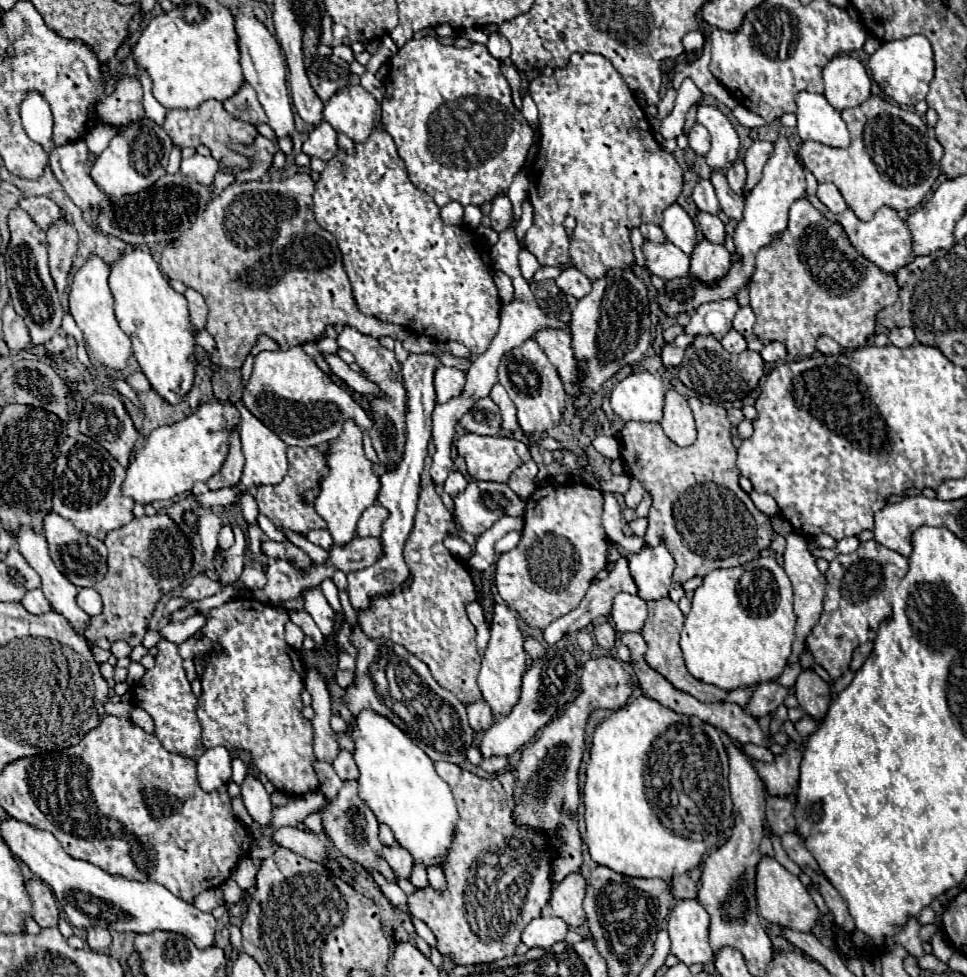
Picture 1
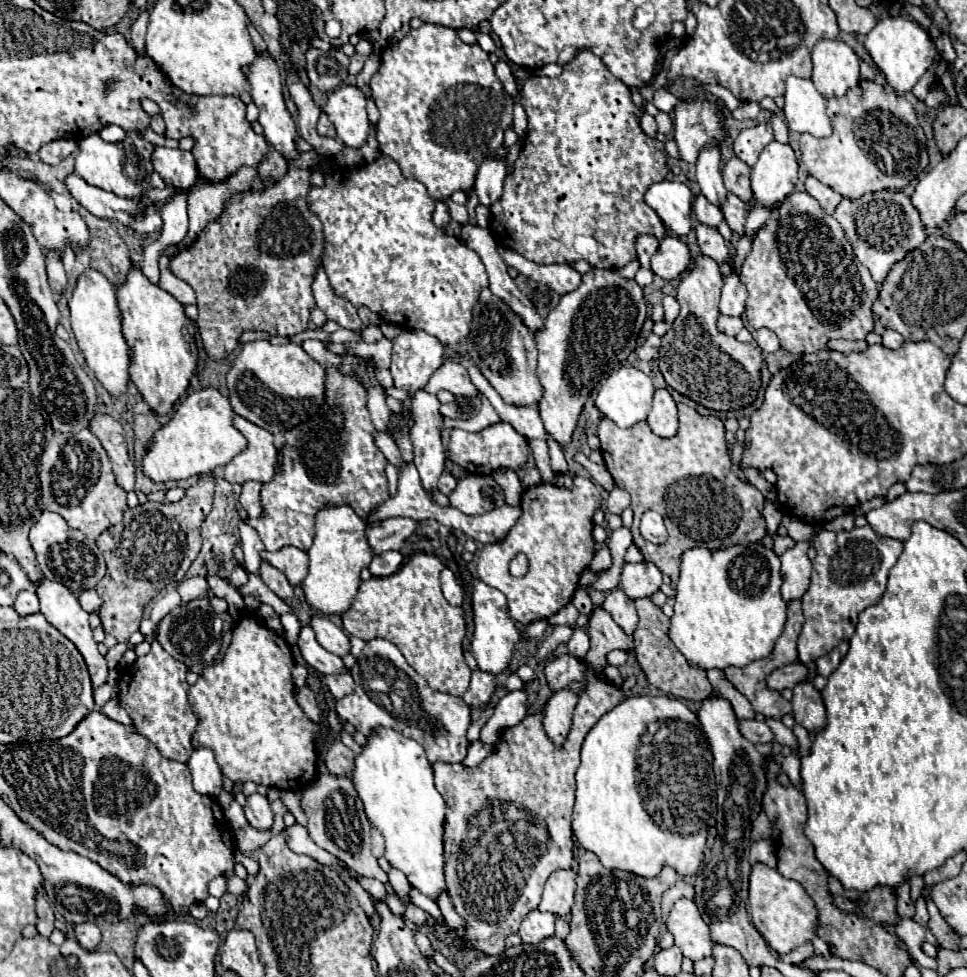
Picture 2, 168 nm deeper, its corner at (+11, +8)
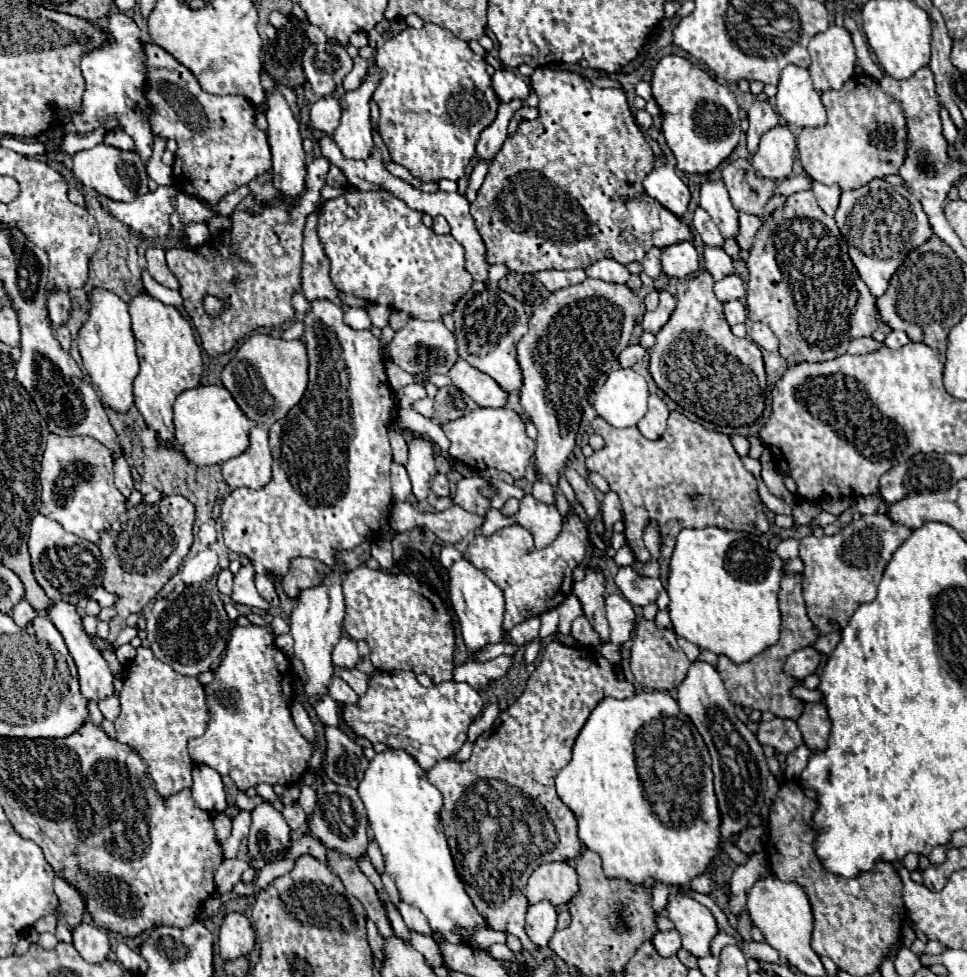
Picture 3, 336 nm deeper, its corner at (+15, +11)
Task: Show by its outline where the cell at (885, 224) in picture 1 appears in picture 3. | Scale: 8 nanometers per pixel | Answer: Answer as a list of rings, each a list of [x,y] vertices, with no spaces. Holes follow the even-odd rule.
[[[874,179],[860,189],[844,191],[834,219],[848,243],[854,267],[876,297],[886,291],[890,277],[902,265],[906,255],[932,237],[932,227],[928,225],[920,201],[906,187],[890,185],[884,179]]]

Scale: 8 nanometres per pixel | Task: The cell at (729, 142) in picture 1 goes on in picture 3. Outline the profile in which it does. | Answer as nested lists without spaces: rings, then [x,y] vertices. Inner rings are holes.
[[[706,179],[700,187],[700,207],[710,213],[724,237],[736,237],[738,211],[732,207],[728,189],[720,179]]]

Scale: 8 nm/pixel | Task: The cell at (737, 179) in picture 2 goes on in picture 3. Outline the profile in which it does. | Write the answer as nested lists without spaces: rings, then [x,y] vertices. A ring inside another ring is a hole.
[[[738,159],[734,163],[722,165],[722,181],[730,193],[730,201],[736,211],[752,213],[762,217],[764,205],[774,195],[776,183],[770,179],[758,179],[756,173],[746,159]]]

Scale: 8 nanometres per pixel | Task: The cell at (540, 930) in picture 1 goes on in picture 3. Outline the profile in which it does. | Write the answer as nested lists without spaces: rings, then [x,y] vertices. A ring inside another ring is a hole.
[[[540,901],[528,907],[526,913],[526,935],[538,947],[546,947],[556,931],[556,909],[548,901]]]

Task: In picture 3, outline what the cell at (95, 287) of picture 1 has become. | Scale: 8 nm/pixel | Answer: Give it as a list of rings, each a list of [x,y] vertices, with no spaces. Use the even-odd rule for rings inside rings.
[[[92,289],[88,297],[88,317],[78,331],[78,349],[82,355],[82,363],[92,383],[100,389],[104,403],[120,413],[126,413],[134,403],[132,381],[138,373],[136,341],[130,329],[128,305],[108,289]]]

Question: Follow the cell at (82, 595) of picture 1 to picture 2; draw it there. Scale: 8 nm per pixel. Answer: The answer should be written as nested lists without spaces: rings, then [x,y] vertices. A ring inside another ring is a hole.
[[[94,590],[82,592],[78,600],[80,600],[80,606],[82,606],[86,612],[96,612],[96,610],[102,606],[102,598],[100,598]]]

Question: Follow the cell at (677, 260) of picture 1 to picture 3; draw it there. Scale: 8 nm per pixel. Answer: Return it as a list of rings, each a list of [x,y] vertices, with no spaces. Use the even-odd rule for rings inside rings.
[[[680,241],[662,249],[662,271],[668,277],[684,279],[698,269],[698,253],[690,241]]]

